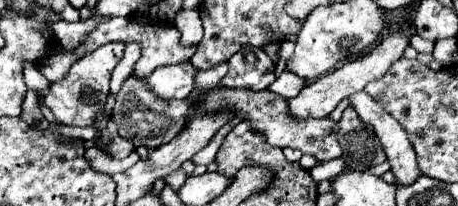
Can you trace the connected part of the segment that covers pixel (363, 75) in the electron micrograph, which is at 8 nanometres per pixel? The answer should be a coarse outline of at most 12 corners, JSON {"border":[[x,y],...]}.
{"border":[[403,29],[289,99],[299,119],[327,117],[379,79],[409,45]]}

